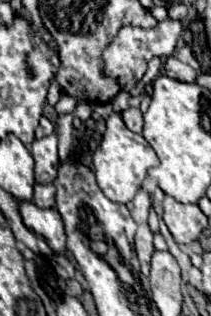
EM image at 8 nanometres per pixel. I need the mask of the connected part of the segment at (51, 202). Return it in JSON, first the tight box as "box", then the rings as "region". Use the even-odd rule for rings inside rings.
{"box":[33,185,55,209],"region":[[[35,185],[33,201],[41,209],[53,209],[55,207],[55,187],[49,185]]]}

